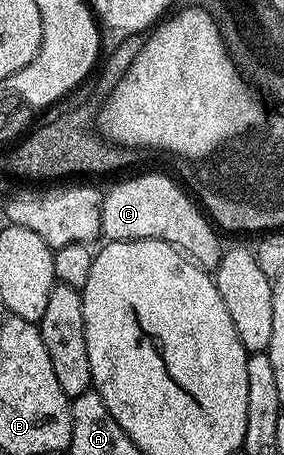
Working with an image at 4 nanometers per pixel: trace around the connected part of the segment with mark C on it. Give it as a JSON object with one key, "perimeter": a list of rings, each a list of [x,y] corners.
{"perimeter":[[[136,175],[133,179],[124,179],[112,192],[103,196],[100,205],[100,230],[108,241],[127,241],[130,239],[157,239],[166,241],[171,247],[191,259],[197,267],[212,273],[220,266],[221,236],[210,222],[207,214],[168,175]]]}

